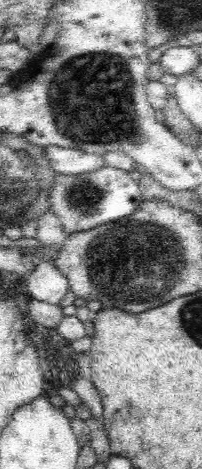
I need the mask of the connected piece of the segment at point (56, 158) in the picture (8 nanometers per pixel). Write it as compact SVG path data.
M56 146L45 148L55 174L84 175L105 166L105 159L100 154Z

